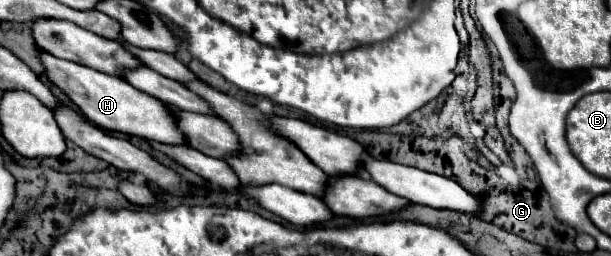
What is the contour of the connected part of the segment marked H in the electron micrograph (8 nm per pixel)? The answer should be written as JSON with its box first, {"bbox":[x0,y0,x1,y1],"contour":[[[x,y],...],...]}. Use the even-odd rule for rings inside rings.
{"bbox":[38,52,184,144],"contour":[[[40,52],[38,58],[44,66],[46,78],[54,86],[58,86],[80,108],[80,112],[96,126],[132,134],[132,136],[140,136],[140,138],[158,136],[156,142],[164,142],[164,144],[184,144],[184,138],[182,138],[180,130],[176,128],[174,116],[168,112],[166,104],[162,104],[160,100],[132,88],[128,82],[124,82],[118,76],[96,72],[88,66],[80,66],[70,60],[54,58],[48,52]]]}

